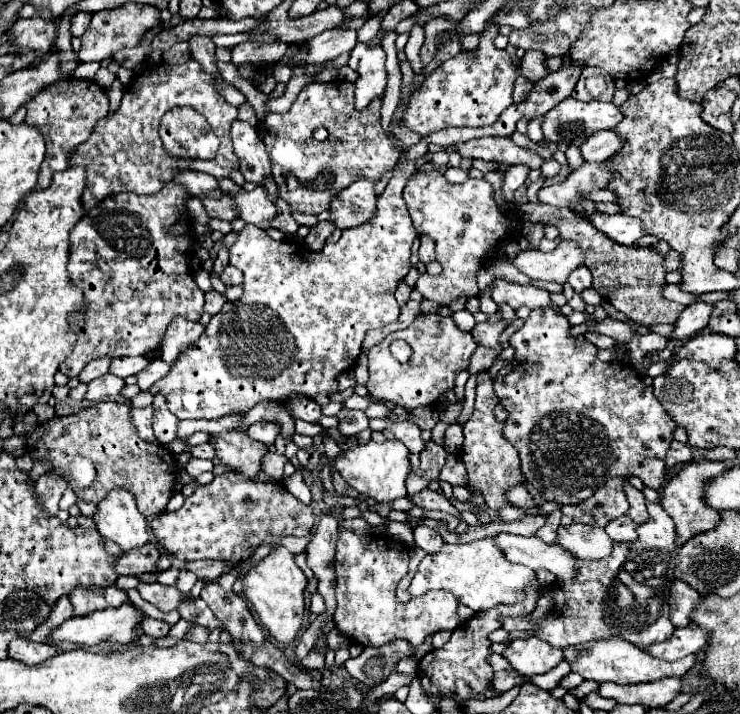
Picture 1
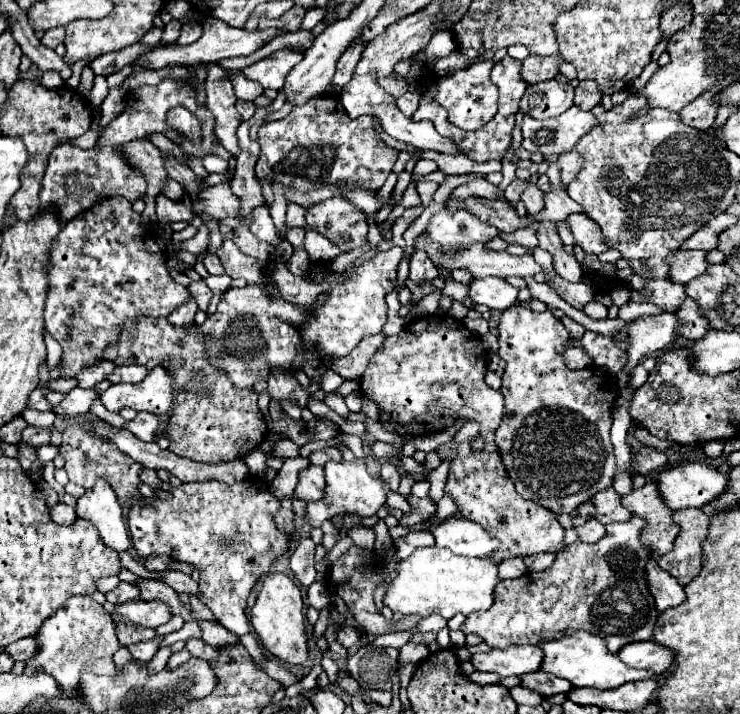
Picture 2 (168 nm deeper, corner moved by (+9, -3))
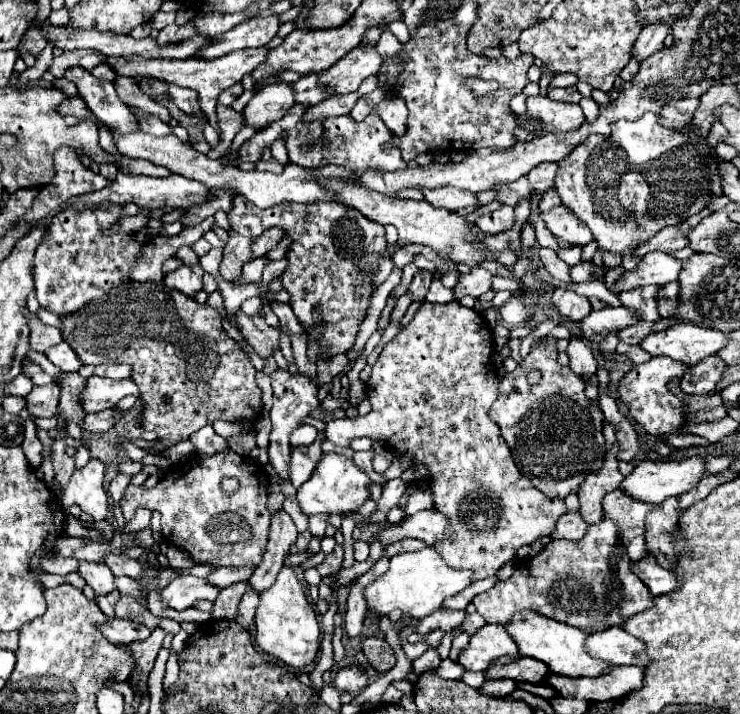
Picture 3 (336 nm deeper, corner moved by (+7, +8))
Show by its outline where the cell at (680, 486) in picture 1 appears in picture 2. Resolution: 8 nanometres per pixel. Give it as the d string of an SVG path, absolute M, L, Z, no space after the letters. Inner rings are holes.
M648 482L640 490L632 490L622 498L622 504L636 516L642 516L648 522L644 532L644 542L652 548L652 556L662 556L672 550L674 540L680 532L678 524L672 520L672 510L666 508L658 482Z

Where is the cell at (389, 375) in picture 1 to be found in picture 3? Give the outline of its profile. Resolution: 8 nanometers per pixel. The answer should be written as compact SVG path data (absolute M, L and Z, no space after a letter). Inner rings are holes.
M424 301L410 325L384 345L372 367L372 375L366 383L372 411L366 417L358 415L356 419L332 419L326 423L326 439L334 445L348 447L352 439L368 437L372 441L382 441L384 447L396 449L410 457L414 465L424 465L428 469L428 487L432 491L434 509L446 513L450 521L450 537L438 541L434 549L442 553L444 561L452 569L470 569L474 581L494 577L496 571L516 555L518 547L536 541L540 535L550 535L554 521L566 513L564 499L546 497L530 485L528 477L522 477L498 425L488 415L498 397L500 385L492 363L492 351L494 337L480 313L460 305L458 301L444 305Z

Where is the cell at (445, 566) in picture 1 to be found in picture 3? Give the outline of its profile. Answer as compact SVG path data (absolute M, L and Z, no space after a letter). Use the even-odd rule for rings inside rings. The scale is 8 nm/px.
M426 547L414 553L394 555L390 559L388 571L364 589L364 599L368 603L368 609L376 611L378 617L390 615L394 609L400 609L410 617L424 617L430 615L436 607L440 607L446 597L466 589L472 583L470 577L470 571L458 571L448 567L432 547Z

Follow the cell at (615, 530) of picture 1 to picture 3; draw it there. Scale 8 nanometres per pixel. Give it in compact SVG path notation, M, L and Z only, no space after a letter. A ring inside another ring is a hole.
M564 513L554 527L552 539L570 539L570 541L578 541L586 535L588 525L584 523L580 513Z

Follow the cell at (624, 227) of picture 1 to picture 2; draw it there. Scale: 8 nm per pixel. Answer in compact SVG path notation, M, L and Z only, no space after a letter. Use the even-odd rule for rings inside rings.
M570 214L568 224L572 228L576 244L590 254L600 254L608 250L608 244L604 244L600 236L600 226L586 214Z

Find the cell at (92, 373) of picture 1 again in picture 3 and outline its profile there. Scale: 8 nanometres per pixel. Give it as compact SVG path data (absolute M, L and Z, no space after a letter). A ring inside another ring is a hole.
M18 375L6 389L4 389L4 395L10 397L26 397L26 393L32 389L32 381L26 377L26 375Z

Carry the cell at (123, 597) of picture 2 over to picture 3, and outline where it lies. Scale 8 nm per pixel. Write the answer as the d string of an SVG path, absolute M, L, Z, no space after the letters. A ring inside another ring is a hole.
M80 561L76 571L86 581L86 585L94 589L96 595L106 595L106 593L110 593L116 587L112 571L106 565L102 565L102 563Z

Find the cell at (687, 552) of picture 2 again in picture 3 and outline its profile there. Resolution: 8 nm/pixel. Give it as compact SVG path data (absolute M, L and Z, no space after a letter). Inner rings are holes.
M670 497L662 501L654 513L646 515L646 547L650 549L650 555L654 555L656 561L666 569L674 569L676 563L676 551L672 547L674 539L670 535L680 517L680 509L676 505L678 499Z

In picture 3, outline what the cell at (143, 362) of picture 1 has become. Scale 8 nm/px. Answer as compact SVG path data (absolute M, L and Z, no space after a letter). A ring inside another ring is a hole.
M58 343L58 345L54 345L54 347L50 347L48 351L46 351L46 357L58 367L58 369L62 369L62 371L78 371L80 369L80 359L76 357L76 353L70 349L70 345L68 343Z

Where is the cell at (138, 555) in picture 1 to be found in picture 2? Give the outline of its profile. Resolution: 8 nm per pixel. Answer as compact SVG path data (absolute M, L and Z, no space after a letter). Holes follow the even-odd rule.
M164 570L162 576L154 578L154 580L168 584L176 592L186 592L186 594L194 594L194 596L198 594L198 584L188 574L182 574L182 572L176 572L176 570Z

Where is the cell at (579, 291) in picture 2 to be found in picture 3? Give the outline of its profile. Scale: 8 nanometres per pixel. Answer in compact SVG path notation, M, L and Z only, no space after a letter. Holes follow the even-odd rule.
M554 289L552 293L552 309L558 311L558 315L566 321L578 323L590 313L590 301L582 295L576 295L568 289Z

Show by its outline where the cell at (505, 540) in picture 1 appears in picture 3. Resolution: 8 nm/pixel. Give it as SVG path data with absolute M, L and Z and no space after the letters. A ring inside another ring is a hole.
M432 509L430 511L420 511L412 517L402 519L396 525L390 525L390 527L382 529L378 535L368 539L368 543L380 541L380 545L392 545L392 543L398 543L406 537L414 537L414 539L422 539L426 545L434 545L436 541L444 539L446 525L448 525L448 521L442 513L432 511Z

